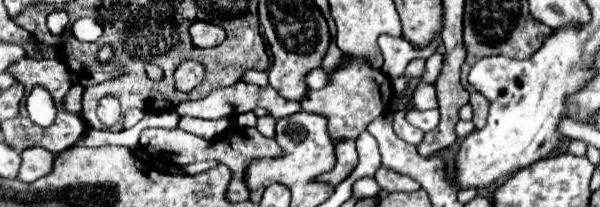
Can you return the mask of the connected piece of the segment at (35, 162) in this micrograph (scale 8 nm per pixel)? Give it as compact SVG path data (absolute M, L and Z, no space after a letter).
M32 147L22 151L22 167L18 179L24 183L34 183L36 179L48 175L54 167L54 153L42 149L42 147Z

